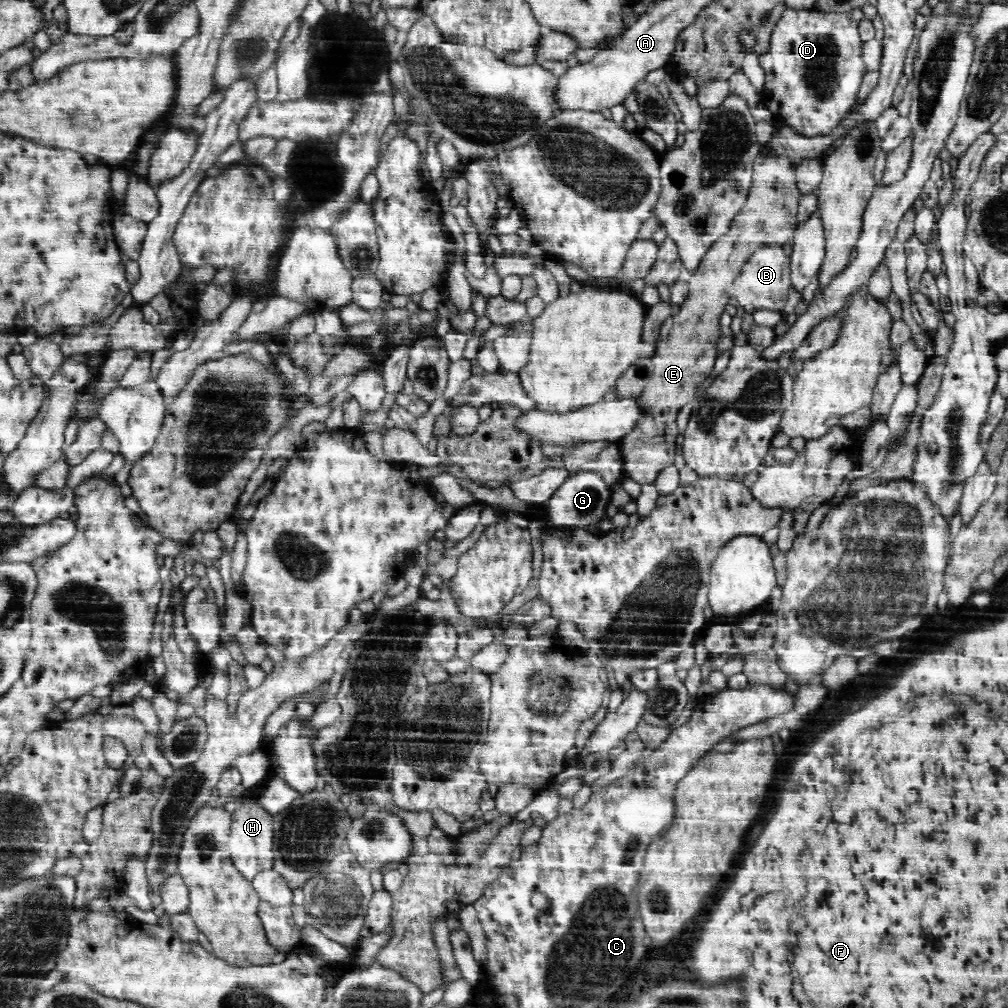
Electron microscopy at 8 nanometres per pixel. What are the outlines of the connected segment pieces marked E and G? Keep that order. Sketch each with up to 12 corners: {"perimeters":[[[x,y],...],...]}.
{"perimeters":[[[762,144],[728,233],[686,279],[620,439],[624,472],[673,465],[679,410],[716,360],[742,266],[792,242],[799,160]],[[600,472],[567,477],[545,504],[550,525],[608,516],[612,485]]]}

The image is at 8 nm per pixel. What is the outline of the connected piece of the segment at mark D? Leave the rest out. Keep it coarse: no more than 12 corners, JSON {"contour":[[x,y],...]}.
{"contour":[[787,7],[758,54],[778,126],[828,137],[866,73],[852,13]]}

